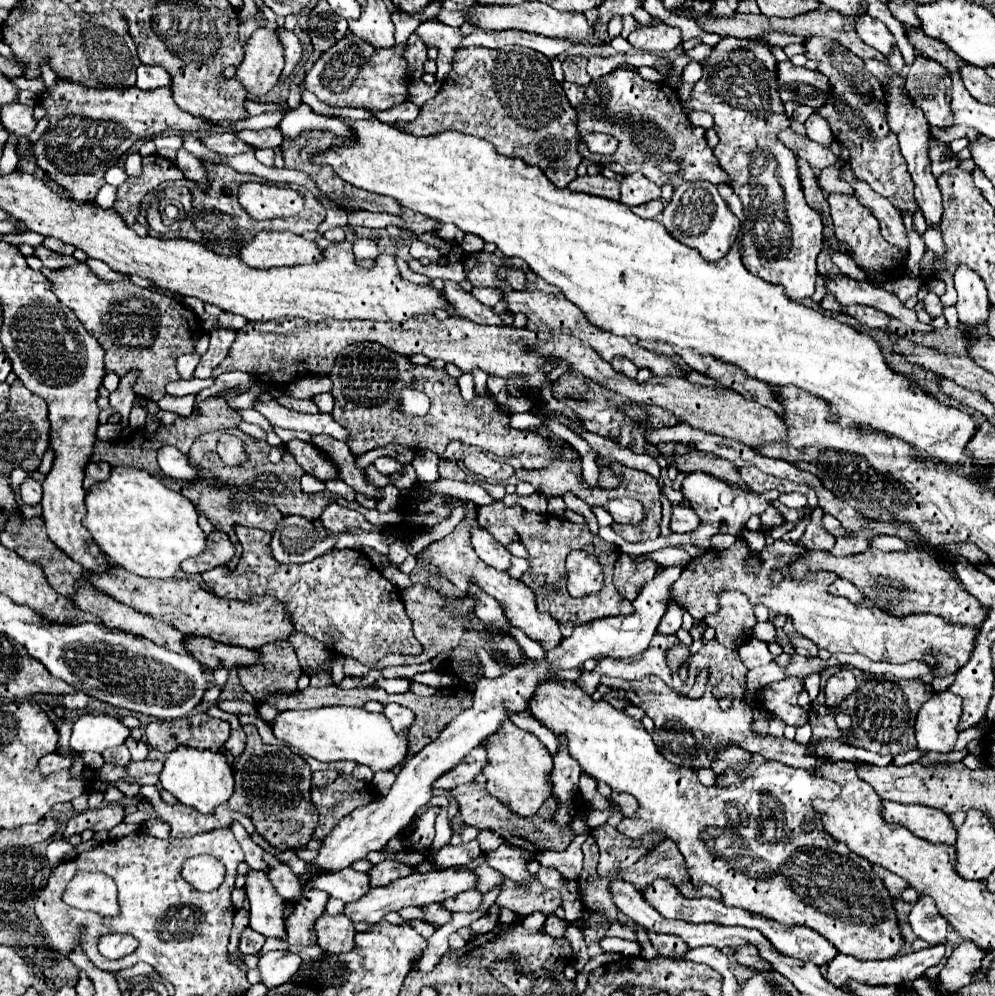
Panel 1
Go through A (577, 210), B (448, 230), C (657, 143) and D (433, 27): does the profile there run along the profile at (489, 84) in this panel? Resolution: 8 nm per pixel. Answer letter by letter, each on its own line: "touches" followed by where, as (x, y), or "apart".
A: touches (488, 142)
B: apart
C: touches (573, 109)
D: touches (454, 64)

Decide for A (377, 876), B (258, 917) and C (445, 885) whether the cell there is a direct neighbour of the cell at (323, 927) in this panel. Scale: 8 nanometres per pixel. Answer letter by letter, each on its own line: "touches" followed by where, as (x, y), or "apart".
A: apart
B: apart
C: touches (348, 918)

